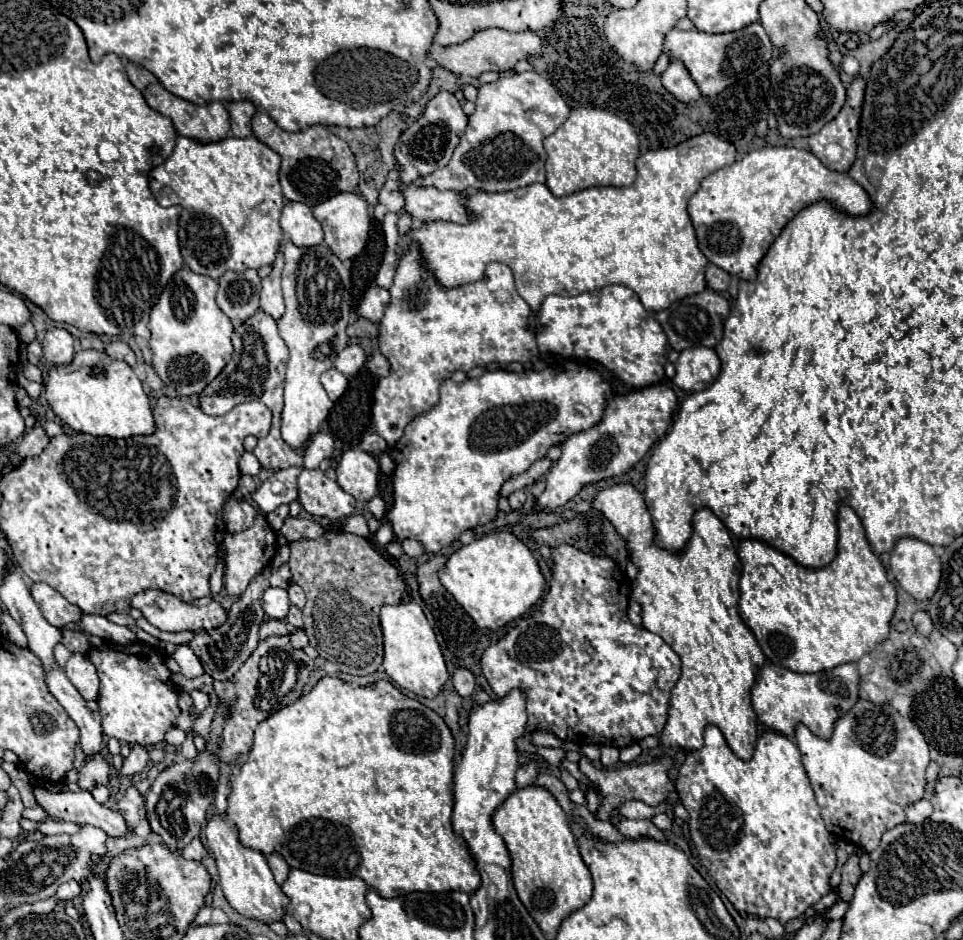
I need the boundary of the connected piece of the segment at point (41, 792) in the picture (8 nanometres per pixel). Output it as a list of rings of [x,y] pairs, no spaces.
[[[31,784],[35,800],[43,810],[57,820],[65,822],[91,822],[101,830],[107,830],[113,838],[123,838],[127,834],[127,826],[123,826],[123,818],[111,810],[111,806],[103,806],[93,800],[89,792],[51,792],[47,788],[37,788]]]

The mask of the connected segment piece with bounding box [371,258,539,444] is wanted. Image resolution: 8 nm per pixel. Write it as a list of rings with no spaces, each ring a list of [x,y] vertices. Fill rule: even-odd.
[[[403,258],[399,262],[399,268],[395,270],[393,288],[389,290],[391,304],[387,306],[387,312],[383,320],[379,322],[379,350],[383,356],[391,362],[391,376],[381,378],[375,394],[373,394],[373,430],[383,436],[389,444],[397,442],[403,436],[403,430],[411,418],[423,414],[423,410],[429,410],[439,400],[439,386],[445,378],[449,378],[455,370],[471,370],[475,366],[487,366],[487,364],[509,364],[509,362],[521,362],[525,368],[533,368],[531,358],[539,356],[535,334],[529,332],[529,314],[531,308],[527,302],[517,294],[513,274],[507,266],[493,262],[487,266],[485,280],[467,284],[455,290],[439,290],[435,286],[435,278],[423,270],[423,266],[415,266],[411,258]]]

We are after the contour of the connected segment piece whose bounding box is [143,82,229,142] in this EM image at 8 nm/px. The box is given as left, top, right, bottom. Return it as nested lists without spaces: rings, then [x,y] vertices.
[[[161,82],[149,84],[143,90],[143,96],[145,96],[147,104],[153,110],[159,110],[161,114],[169,116],[173,120],[175,130],[179,134],[187,136],[187,138],[195,138],[195,140],[201,140],[201,142],[217,142],[217,140],[221,140],[221,138],[225,138],[229,134],[229,114],[225,110],[223,102],[209,102],[205,106],[197,106],[197,104],[191,104],[191,102],[187,102],[187,100],[171,94],[169,90],[165,90]]]

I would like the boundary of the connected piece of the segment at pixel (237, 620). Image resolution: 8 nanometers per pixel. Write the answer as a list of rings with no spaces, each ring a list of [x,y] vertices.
[[[263,570],[259,576],[253,578],[253,582],[247,586],[247,590],[235,598],[227,620],[217,626],[211,634],[195,634],[193,640],[189,640],[189,646],[195,650],[195,654],[199,654],[199,660],[203,662],[205,672],[213,678],[213,680],[227,680],[231,678],[231,674],[235,674],[235,670],[239,670],[239,666],[249,658],[249,654],[255,650],[257,642],[259,642],[259,626],[265,618],[263,606],[261,606],[261,596],[263,590],[269,588],[269,576],[271,570]]]

